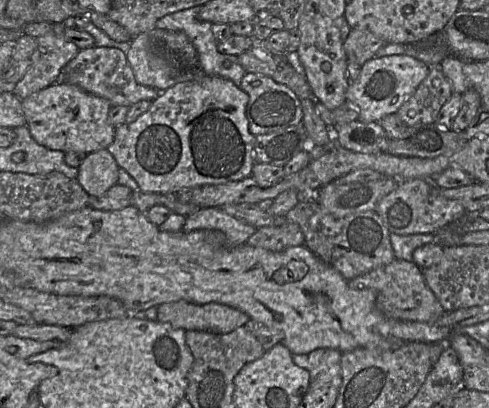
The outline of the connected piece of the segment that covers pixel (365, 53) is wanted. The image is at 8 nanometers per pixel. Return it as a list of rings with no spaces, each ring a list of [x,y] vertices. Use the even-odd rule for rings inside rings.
[[[351,29],[343,42],[348,62],[362,66],[376,56],[377,51],[387,43],[365,29]]]

